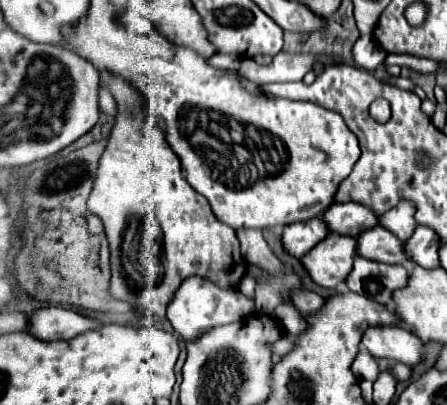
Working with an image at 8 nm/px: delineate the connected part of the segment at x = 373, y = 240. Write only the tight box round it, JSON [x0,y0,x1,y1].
[358,226,410,264]

